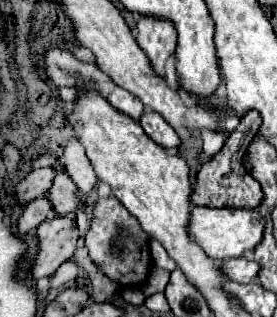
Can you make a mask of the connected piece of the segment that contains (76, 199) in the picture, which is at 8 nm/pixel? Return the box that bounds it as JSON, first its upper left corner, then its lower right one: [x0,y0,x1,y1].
[45,164,85,216]

